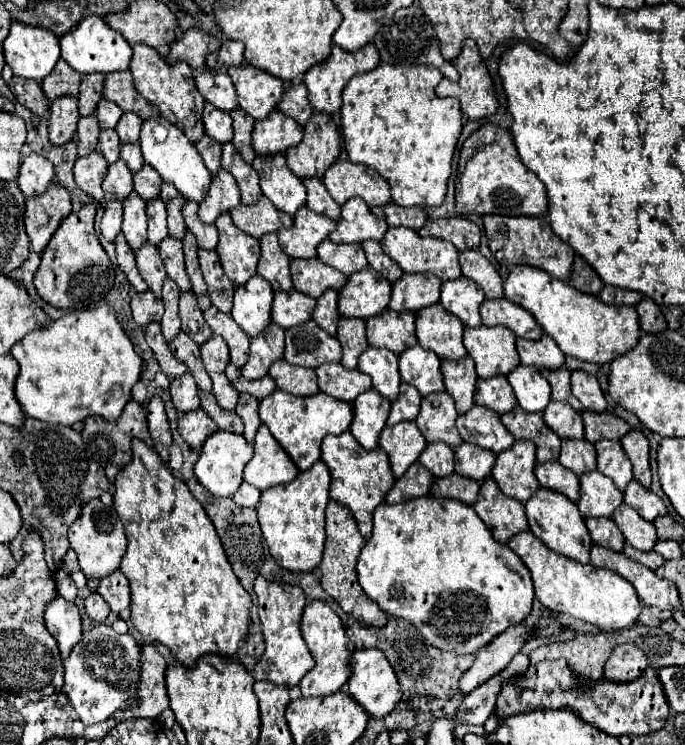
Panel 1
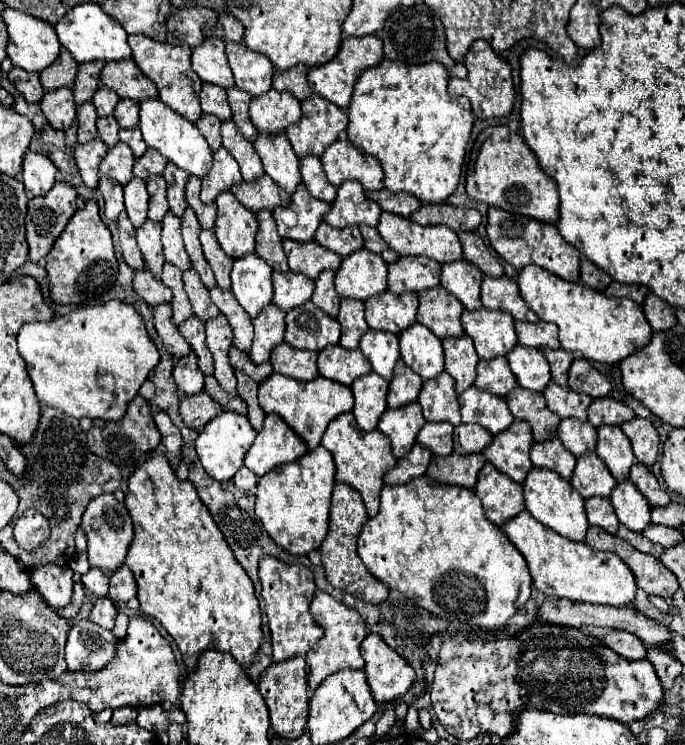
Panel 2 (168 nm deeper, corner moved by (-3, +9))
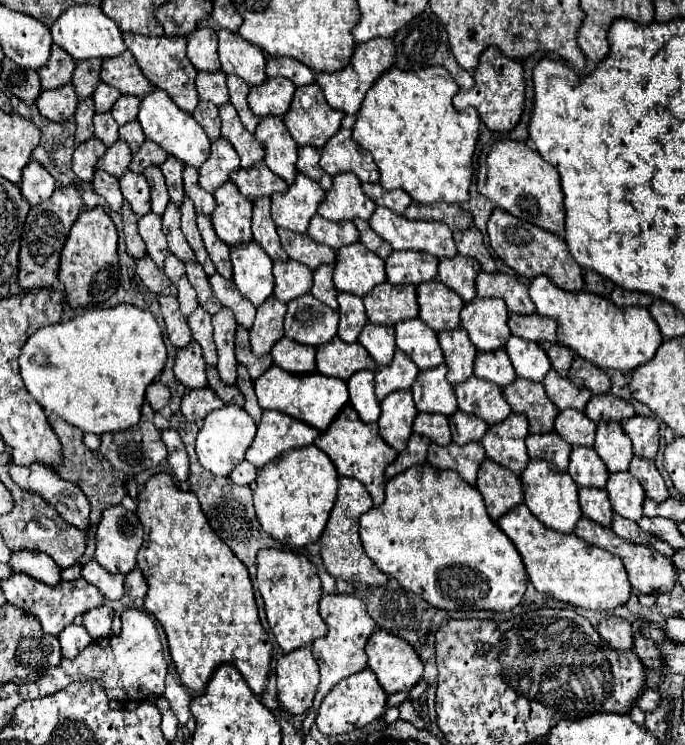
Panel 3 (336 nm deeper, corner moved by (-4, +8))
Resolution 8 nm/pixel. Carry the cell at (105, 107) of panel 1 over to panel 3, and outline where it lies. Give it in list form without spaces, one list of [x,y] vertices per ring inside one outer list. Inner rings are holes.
[[[101,83],[101,85],[95,89],[95,93],[93,93],[97,113],[107,113],[107,111],[111,111],[111,107],[113,107],[115,101],[119,99],[119,95],[121,95],[121,93],[115,91],[115,87]]]

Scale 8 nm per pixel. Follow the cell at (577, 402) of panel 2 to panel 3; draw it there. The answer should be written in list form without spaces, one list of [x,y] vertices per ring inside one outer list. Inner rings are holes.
[[[555,369],[547,373],[547,377],[543,379],[543,385],[545,385],[547,397],[557,405],[559,411],[565,411],[565,409],[585,411],[585,405],[593,395],[589,389],[579,389],[571,385],[571,381],[563,379],[559,373],[555,373]]]

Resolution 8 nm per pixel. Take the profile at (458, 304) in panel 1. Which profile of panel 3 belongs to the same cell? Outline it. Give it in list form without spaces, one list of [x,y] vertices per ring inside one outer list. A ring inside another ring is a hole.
[[[455,255],[451,259],[449,257],[439,259],[439,281],[453,289],[455,293],[459,293],[465,303],[471,303],[477,297],[475,279],[479,273],[481,265],[473,257]]]

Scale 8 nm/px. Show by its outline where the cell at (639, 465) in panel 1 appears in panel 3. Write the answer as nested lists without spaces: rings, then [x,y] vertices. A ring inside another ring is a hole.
[[[635,415],[621,423],[629,439],[633,441],[633,453],[639,457],[645,457],[649,461],[655,459],[659,449],[659,427],[657,421],[651,417]]]

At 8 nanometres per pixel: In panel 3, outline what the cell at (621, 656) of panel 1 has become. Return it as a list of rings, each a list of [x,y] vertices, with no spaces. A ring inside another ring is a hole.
[[[609,615],[599,623],[597,631],[613,649],[617,649],[617,651],[631,651],[633,649],[633,629],[631,629],[629,621]]]

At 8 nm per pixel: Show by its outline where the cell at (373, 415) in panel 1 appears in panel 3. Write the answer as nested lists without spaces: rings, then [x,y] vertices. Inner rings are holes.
[[[359,371],[349,381],[349,395],[351,405],[359,413],[363,423],[375,423],[381,415],[381,405],[375,397],[375,373],[373,371]]]

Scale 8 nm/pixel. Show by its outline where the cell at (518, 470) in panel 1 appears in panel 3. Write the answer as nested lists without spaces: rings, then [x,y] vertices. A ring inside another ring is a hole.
[[[511,413],[505,421],[489,427],[489,433],[481,439],[481,445],[485,447],[485,453],[491,461],[511,469],[515,475],[521,475],[529,461],[525,447],[527,435],[529,435],[527,417]]]

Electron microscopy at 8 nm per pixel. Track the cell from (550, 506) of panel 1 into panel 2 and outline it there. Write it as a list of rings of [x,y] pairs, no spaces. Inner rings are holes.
[[[532,468],[524,480],[524,500],[526,500],[526,510],[544,526],[552,528],[554,532],[562,534],[568,540],[576,540],[582,542],[588,530],[588,520],[586,520],[586,512],[584,512],[584,498],[578,496],[578,492],[574,492],[574,486],[570,484],[570,480],[562,480],[562,476],[558,476],[558,472],[550,472],[550,470],[542,470],[542,468]]]

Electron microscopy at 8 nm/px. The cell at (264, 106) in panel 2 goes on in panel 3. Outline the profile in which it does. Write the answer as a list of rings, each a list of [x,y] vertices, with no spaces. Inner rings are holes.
[[[285,77],[267,79],[263,85],[253,87],[249,93],[249,107],[259,117],[267,115],[283,115],[289,111],[295,95],[295,85]]]

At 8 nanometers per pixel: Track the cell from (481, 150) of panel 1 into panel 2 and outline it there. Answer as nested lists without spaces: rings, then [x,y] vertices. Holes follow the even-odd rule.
[[[490,126],[480,136],[478,158],[474,174],[468,174],[466,192],[472,200],[498,206],[502,210],[530,216],[534,220],[558,222],[558,190],[554,178],[550,178],[538,164],[534,152],[526,146],[518,132],[510,132],[508,126]]]

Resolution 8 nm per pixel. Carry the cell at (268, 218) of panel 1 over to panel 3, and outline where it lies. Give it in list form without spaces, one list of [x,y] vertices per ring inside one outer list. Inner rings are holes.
[[[265,163],[231,173],[231,181],[249,201],[255,201],[259,197],[271,197],[273,193],[285,193],[287,189],[285,181],[277,177]]]

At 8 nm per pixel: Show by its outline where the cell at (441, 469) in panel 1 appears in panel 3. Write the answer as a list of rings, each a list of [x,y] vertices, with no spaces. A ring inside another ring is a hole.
[[[419,413],[413,423],[413,431],[417,435],[429,437],[433,443],[443,445],[443,447],[451,443],[449,421],[447,421],[447,417],[439,415],[439,413]]]

